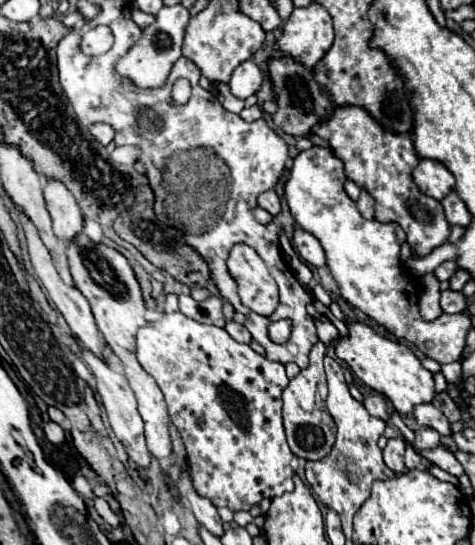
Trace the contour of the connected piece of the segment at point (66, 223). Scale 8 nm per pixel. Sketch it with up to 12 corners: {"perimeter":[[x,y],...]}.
{"perimeter":[[46,181],[46,209],[54,235],[82,233],[82,211],[60,181]]}

